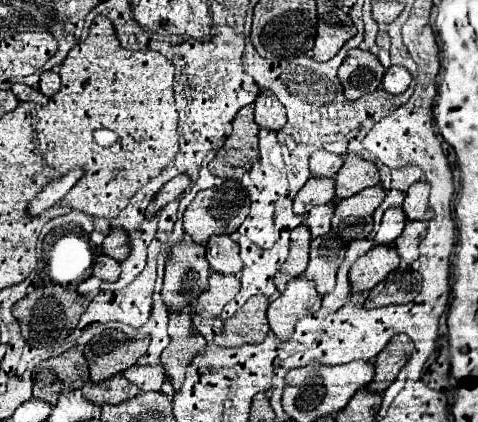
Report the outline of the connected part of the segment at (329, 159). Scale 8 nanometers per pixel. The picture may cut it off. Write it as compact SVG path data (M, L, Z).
M324 148L316 150L312 156L310 156L310 170L312 170L312 176L326 176L326 178L334 178L336 172L342 168L344 164L344 158L338 156L338 154L332 154Z

